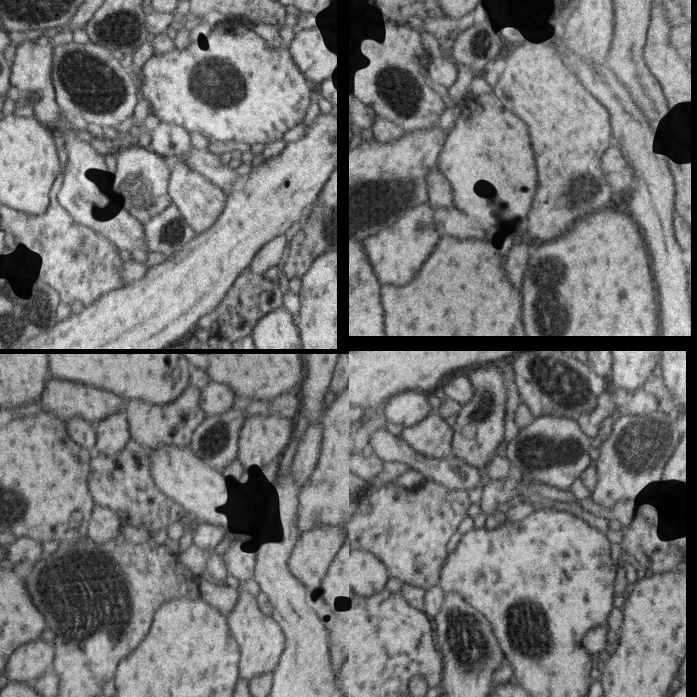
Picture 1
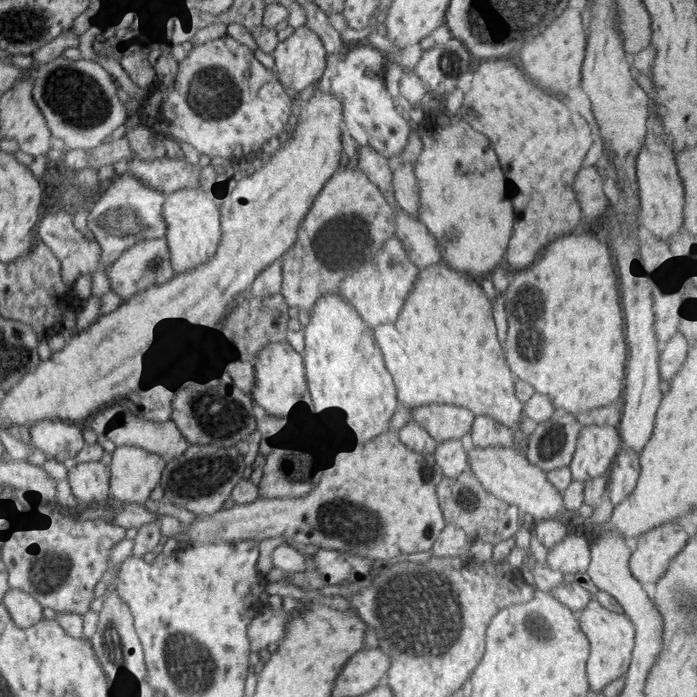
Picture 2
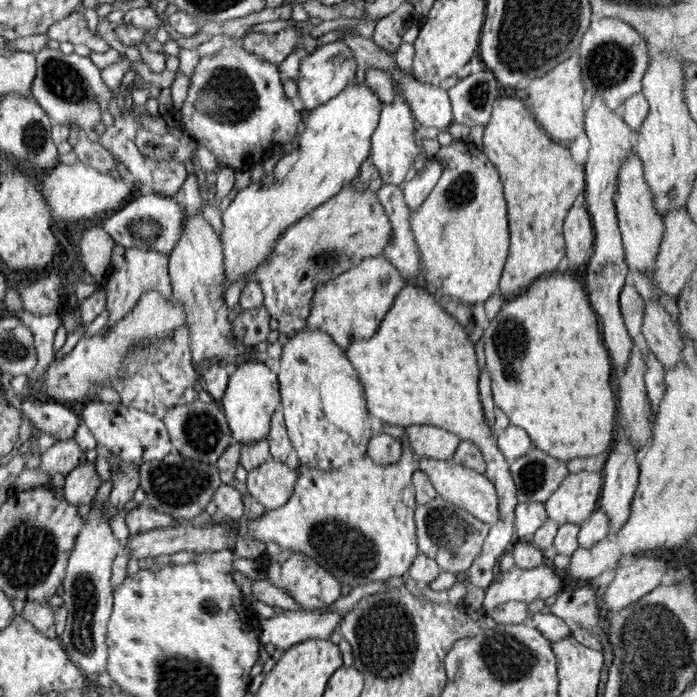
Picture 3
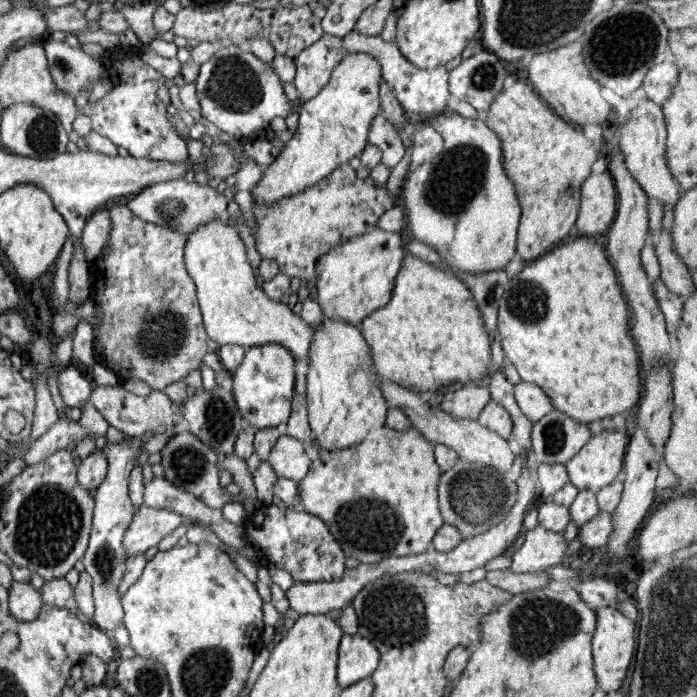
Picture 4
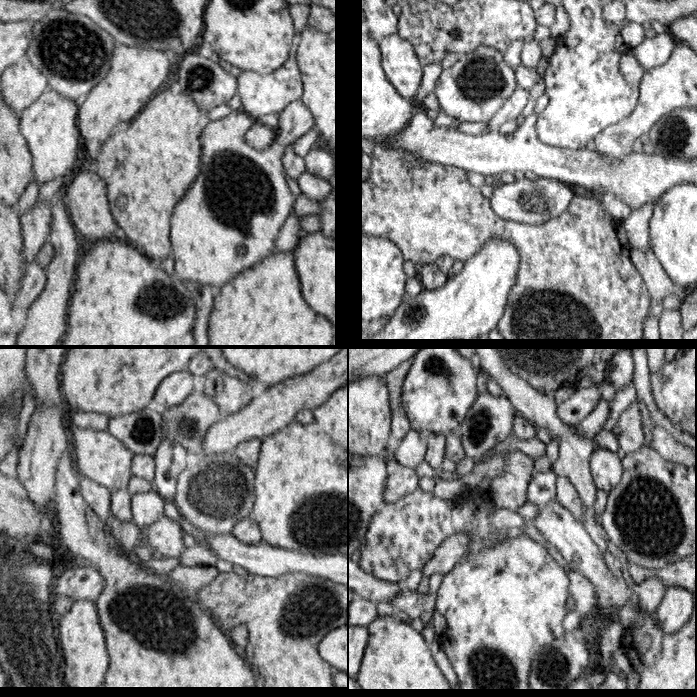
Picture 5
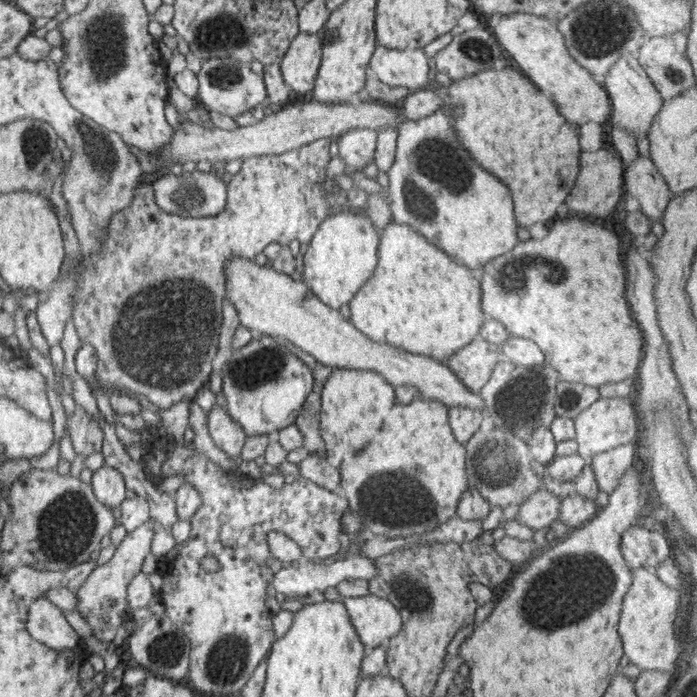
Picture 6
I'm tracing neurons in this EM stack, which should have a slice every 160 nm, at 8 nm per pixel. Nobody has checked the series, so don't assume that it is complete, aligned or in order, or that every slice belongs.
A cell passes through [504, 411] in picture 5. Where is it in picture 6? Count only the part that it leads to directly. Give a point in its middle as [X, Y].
[229, 437]

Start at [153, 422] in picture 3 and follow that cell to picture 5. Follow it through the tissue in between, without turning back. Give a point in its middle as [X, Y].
[576, 408]

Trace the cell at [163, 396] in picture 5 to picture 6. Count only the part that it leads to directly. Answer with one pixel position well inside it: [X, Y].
[520, 351]

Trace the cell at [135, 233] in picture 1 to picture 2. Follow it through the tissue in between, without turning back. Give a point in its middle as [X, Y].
[79, 256]

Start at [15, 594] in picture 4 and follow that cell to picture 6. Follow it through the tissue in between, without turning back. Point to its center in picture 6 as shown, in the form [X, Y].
[47, 624]

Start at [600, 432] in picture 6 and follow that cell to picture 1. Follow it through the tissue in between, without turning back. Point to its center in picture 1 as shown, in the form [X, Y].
[263, 439]

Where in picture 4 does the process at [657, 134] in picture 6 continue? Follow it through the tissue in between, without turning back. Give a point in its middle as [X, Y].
[696, 117]

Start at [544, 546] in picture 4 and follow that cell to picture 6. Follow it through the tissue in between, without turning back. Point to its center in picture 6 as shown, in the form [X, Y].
[544, 507]

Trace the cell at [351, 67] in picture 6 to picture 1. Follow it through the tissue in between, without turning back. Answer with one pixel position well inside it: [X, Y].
[138, 320]

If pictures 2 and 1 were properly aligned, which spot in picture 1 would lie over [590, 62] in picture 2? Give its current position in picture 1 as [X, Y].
[607, 53]

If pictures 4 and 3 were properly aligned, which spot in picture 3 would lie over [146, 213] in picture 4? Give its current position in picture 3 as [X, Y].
[132, 237]

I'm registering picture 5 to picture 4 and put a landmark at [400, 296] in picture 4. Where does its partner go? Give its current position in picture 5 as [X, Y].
[282, 292]

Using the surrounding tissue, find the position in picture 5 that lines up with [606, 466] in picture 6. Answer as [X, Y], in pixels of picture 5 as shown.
[109, 505]

